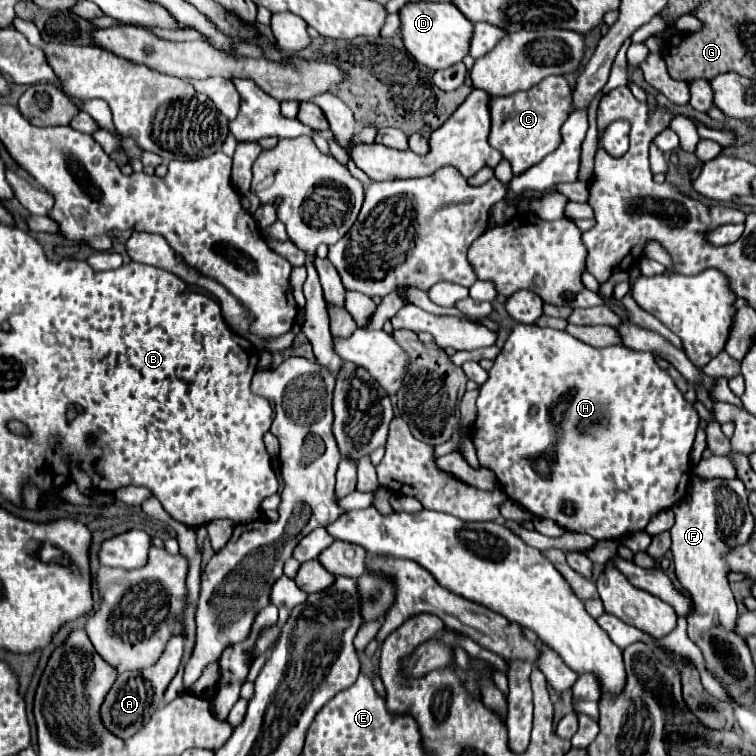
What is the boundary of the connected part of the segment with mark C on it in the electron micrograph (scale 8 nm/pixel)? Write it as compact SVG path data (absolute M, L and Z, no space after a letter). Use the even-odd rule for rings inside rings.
M551 76L533 86L529 92L507 98L491 98L491 134L489 142L511 164L515 176L539 164L561 142L561 126L571 114L571 88L563 76Z

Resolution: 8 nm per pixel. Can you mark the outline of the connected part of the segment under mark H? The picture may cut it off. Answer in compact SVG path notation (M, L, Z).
M517 324L511 330L499 356L495 358L493 368L489 370L487 382L481 386L477 408L479 408L479 414L473 424L471 440L477 450L479 464L495 474L499 488L507 494L507 498L521 504L533 516L549 518L569 532L585 532L585 534L593 536L595 540L605 540L605 538L619 540L629 532L645 530L645 526L649 524L649 520L655 514L677 504L687 492L689 464L691 464L689 454L691 454L691 446L693 446L695 432L699 426L699 416L697 416L697 410L693 408L693 404L689 404L683 398L683 394L679 392L679 388L671 380L671 376L665 370L661 370L657 366L655 358L647 352L627 350L625 346L591 348L589 344L583 344L581 340L577 340L571 334L561 332L561 330L541 328L537 324L531 324L531 326Z

